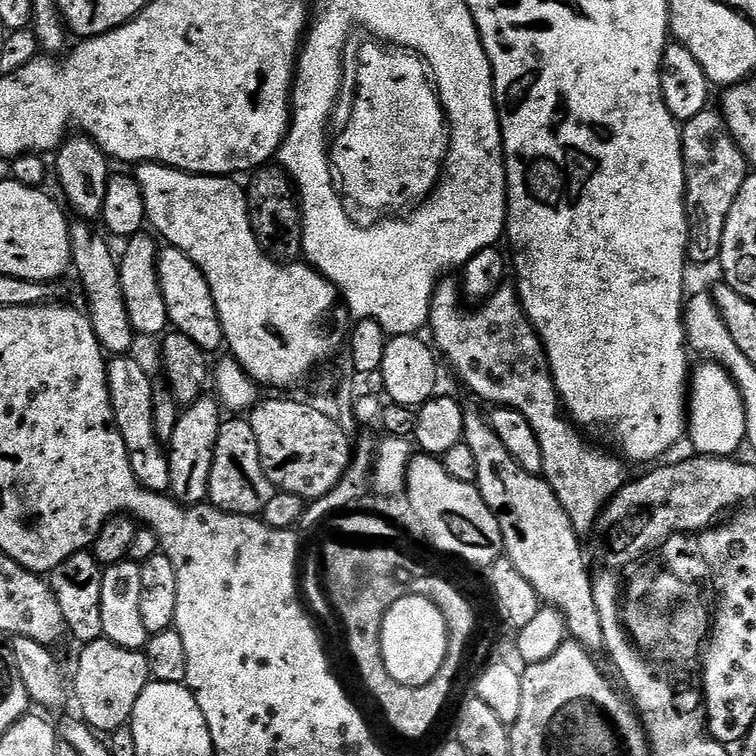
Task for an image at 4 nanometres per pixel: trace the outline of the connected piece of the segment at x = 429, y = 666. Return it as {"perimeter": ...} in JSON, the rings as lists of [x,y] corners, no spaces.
{"perimeter":[[[406,594],[398,598],[394,606],[390,606],[382,626],[382,658],[386,658],[386,670],[390,670],[390,678],[394,678],[394,682],[406,686],[426,686],[426,682],[430,682],[442,670],[446,662],[447,650],[447,622],[442,610],[435,605],[435,602],[424,597]]]}

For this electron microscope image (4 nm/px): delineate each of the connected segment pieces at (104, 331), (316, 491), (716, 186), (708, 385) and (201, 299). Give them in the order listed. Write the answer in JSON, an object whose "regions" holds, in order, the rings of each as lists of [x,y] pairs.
{"regions":[[[[76,222],[71,225],[72,230],[72,263],[71,267],[76,268],[80,275],[80,280],[84,283],[84,296],[88,299],[86,315],[92,322],[92,329],[98,338],[101,349],[108,354],[128,354],[133,351],[132,340],[134,333],[130,326],[130,314],[126,314],[126,302],[122,298],[122,282],[120,281],[120,266],[117,253],[112,253],[112,248],[108,245],[109,237],[103,231],[95,232],[93,225],[88,222]]],[[[264,398],[251,409],[250,423],[254,438],[258,438],[262,470],[281,492],[301,496],[306,502],[322,499],[338,486],[351,465],[353,441],[323,407],[315,408],[300,400]]],[[[709,110],[683,121],[680,138],[684,147],[684,205],[688,207],[688,259],[694,265],[715,265],[722,250],[722,230],[726,230],[726,216],[742,182],[748,177],[750,165],[730,134],[723,115]]],[[[704,362],[690,376],[688,398],[688,427],[686,436],[692,439],[695,451],[701,456],[735,457],[746,444],[746,406],[732,375],[721,364]]],[[[171,246],[160,248],[158,262],[158,278],[162,286],[162,298],[166,298],[166,314],[169,325],[175,331],[186,334],[193,342],[198,342],[202,350],[215,354],[219,348],[225,347],[222,322],[218,318],[218,310],[214,306],[214,298],[202,270],[182,250]]]]}

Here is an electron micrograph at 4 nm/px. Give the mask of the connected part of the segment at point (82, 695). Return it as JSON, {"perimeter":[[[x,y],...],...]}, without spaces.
{"perimeter":[[[103,638],[83,645],[76,660],[76,677],[70,680],[74,704],[80,707],[78,716],[100,734],[111,734],[125,727],[134,714],[134,706],[152,680],[147,651],[123,648]]]}

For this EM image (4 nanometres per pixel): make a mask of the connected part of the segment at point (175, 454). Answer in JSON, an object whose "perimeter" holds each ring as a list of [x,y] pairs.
{"perimeter":[[[200,397],[198,402],[185,407],[178,426],[174,428],[174,436],[168,441],[169,491],[173,499],[185,507],[199,507],[208,500],[210,470],[213,469],[214,450],[223,418],[222,406],[215,397]]]}

